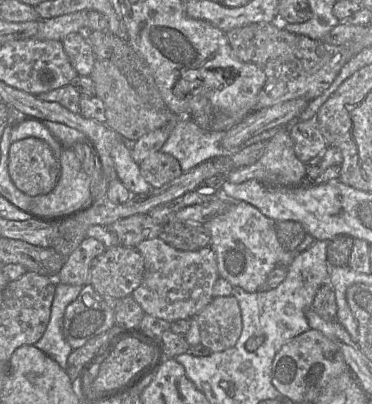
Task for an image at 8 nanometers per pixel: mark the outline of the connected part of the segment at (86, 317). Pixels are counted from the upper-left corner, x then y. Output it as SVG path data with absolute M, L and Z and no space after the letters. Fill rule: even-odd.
M90 283L82 287L78 297L66 307L62 323L63 336L73 350L80 348L89 339L115 325L114 310L116 301L117 299L97 293Z

